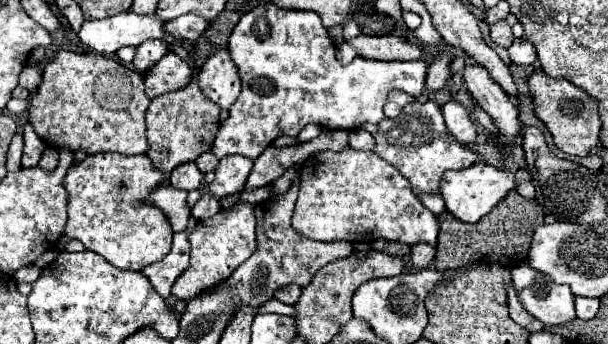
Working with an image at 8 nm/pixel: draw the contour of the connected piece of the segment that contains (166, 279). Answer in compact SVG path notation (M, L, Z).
M195 219L189 221L189 227L183 233L175 233L173 247L165 259L151 263L151 265L147 265L147 269L143 269L143 275L151 281L153 289L165 299L171 295L171 285L175 283L175 279L189 267L187 235L191 233L193 227L195 227Z

